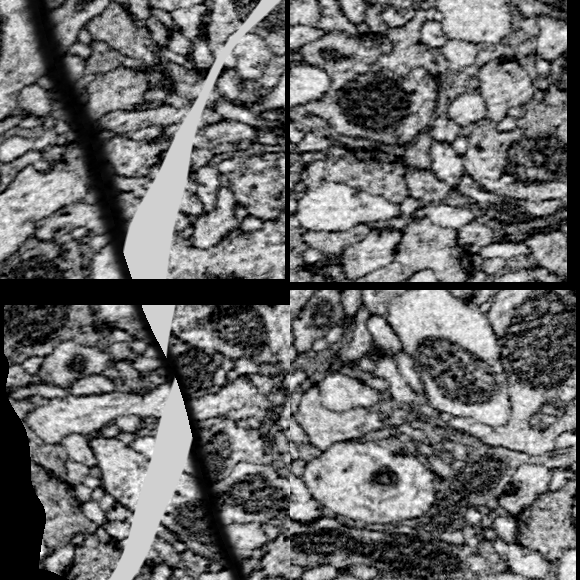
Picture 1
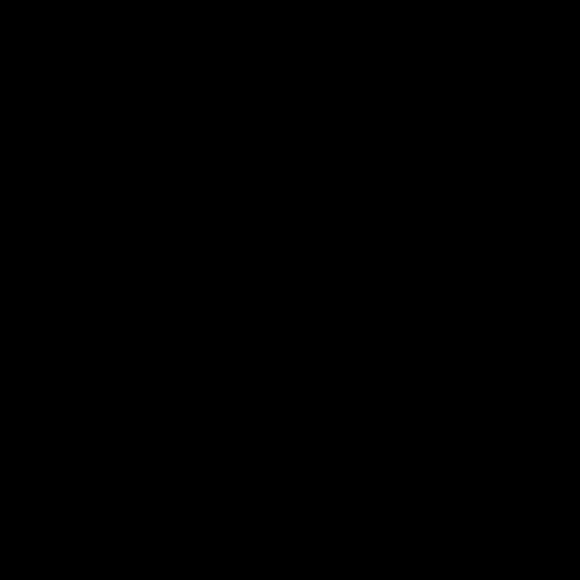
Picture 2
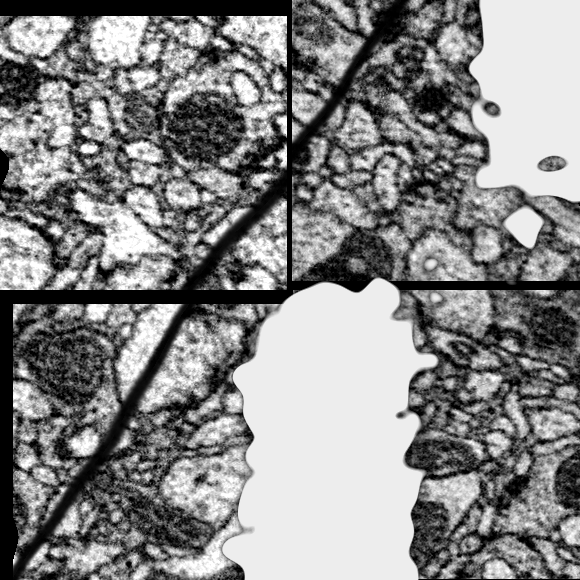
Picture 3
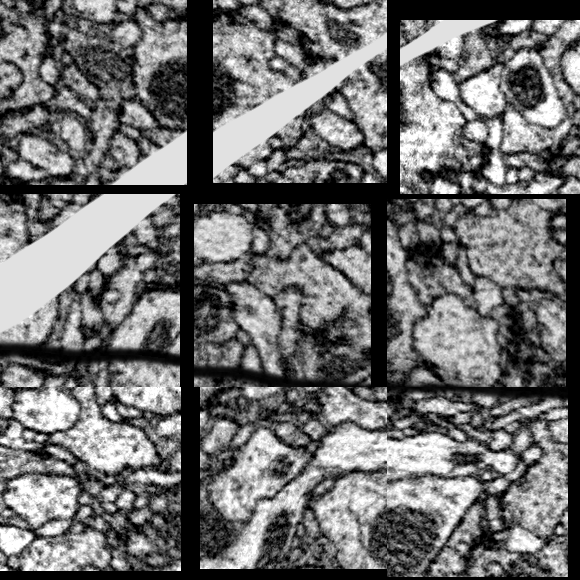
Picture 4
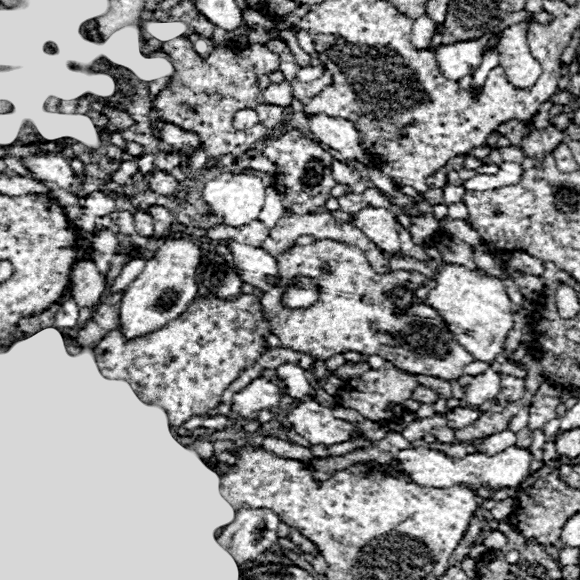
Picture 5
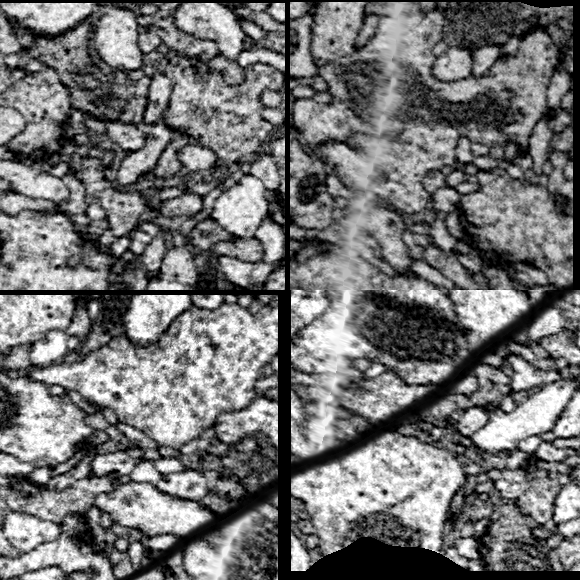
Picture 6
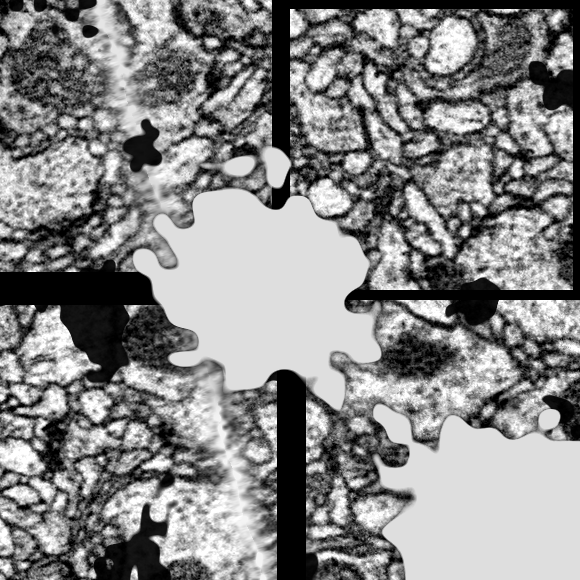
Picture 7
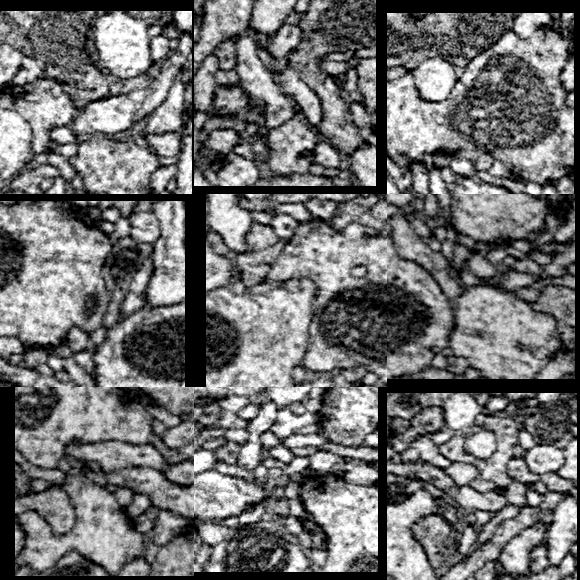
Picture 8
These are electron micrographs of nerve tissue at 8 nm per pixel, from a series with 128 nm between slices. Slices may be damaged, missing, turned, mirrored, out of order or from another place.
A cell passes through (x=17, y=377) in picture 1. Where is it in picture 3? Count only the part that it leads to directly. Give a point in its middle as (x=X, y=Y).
(x=528, y=388)

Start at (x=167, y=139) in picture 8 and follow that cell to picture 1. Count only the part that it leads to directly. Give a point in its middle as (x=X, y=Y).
(x=502, y=84)

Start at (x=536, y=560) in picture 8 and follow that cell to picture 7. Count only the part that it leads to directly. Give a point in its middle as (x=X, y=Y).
(x=25, y=547)

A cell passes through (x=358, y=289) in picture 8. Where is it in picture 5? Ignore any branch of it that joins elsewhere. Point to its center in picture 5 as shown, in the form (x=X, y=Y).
(x=355, y=313)

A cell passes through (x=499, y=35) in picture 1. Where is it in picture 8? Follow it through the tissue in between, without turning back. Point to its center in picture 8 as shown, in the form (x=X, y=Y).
(x=123, y=43)

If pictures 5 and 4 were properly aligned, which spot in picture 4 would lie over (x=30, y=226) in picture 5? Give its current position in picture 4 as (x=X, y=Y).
(x=3, y=222)

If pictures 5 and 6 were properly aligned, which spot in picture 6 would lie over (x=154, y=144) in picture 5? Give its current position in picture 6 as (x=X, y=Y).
(x=151, y=159)

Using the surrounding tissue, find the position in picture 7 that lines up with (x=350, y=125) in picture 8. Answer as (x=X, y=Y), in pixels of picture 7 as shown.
(x=202, y=122)

